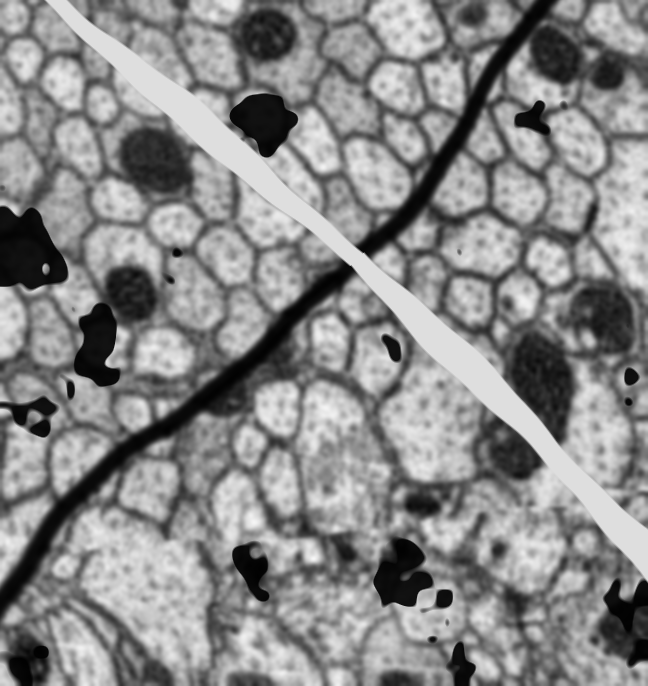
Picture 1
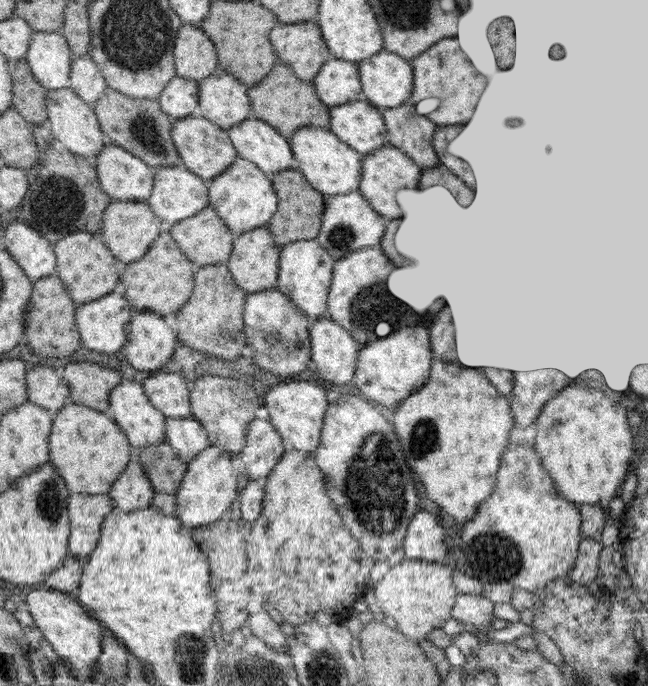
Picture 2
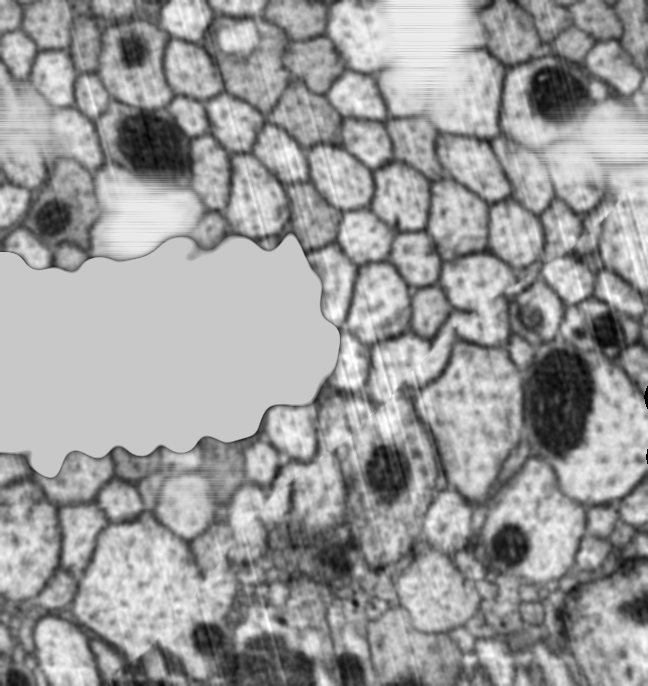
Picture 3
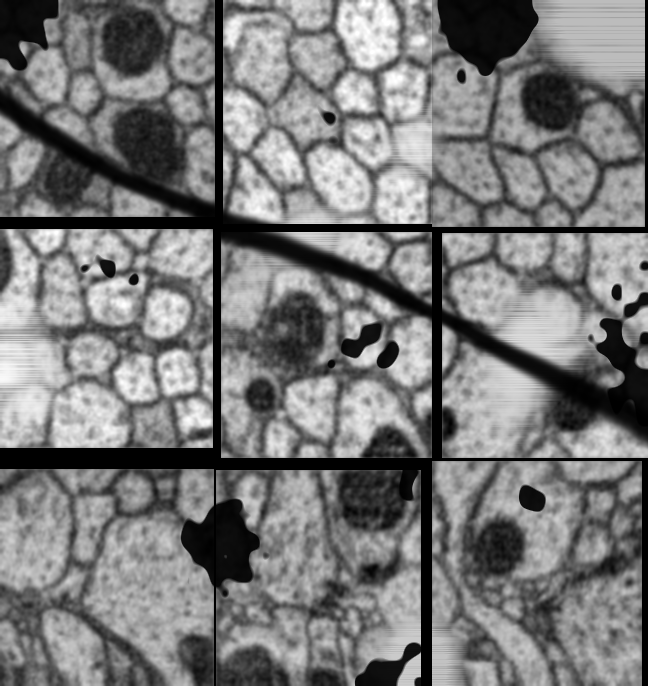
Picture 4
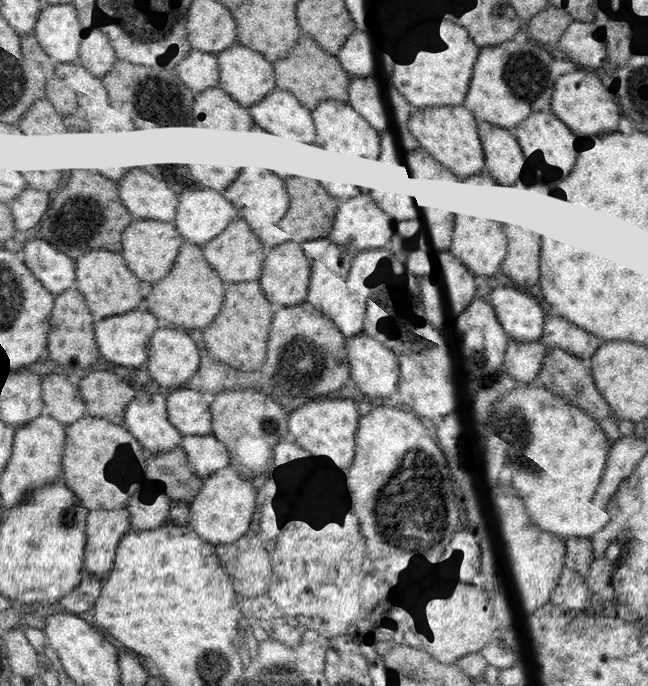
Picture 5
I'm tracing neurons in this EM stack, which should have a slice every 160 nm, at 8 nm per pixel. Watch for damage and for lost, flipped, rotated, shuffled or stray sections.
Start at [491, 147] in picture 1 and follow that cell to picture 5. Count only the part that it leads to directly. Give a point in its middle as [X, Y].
[451, 134]

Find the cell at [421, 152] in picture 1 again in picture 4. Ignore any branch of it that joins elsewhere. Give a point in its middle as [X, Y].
[371, 140]

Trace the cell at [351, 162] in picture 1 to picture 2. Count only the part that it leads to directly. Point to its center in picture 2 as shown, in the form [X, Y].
[333, 168]

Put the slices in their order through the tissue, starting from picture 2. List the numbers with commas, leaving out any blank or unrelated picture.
2, 5, 4, 3, 1

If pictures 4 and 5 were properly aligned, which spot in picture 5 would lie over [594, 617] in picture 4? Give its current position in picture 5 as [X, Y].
[575, 658]

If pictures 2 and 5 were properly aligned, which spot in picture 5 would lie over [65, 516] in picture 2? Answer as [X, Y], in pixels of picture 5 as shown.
[80, 532]

